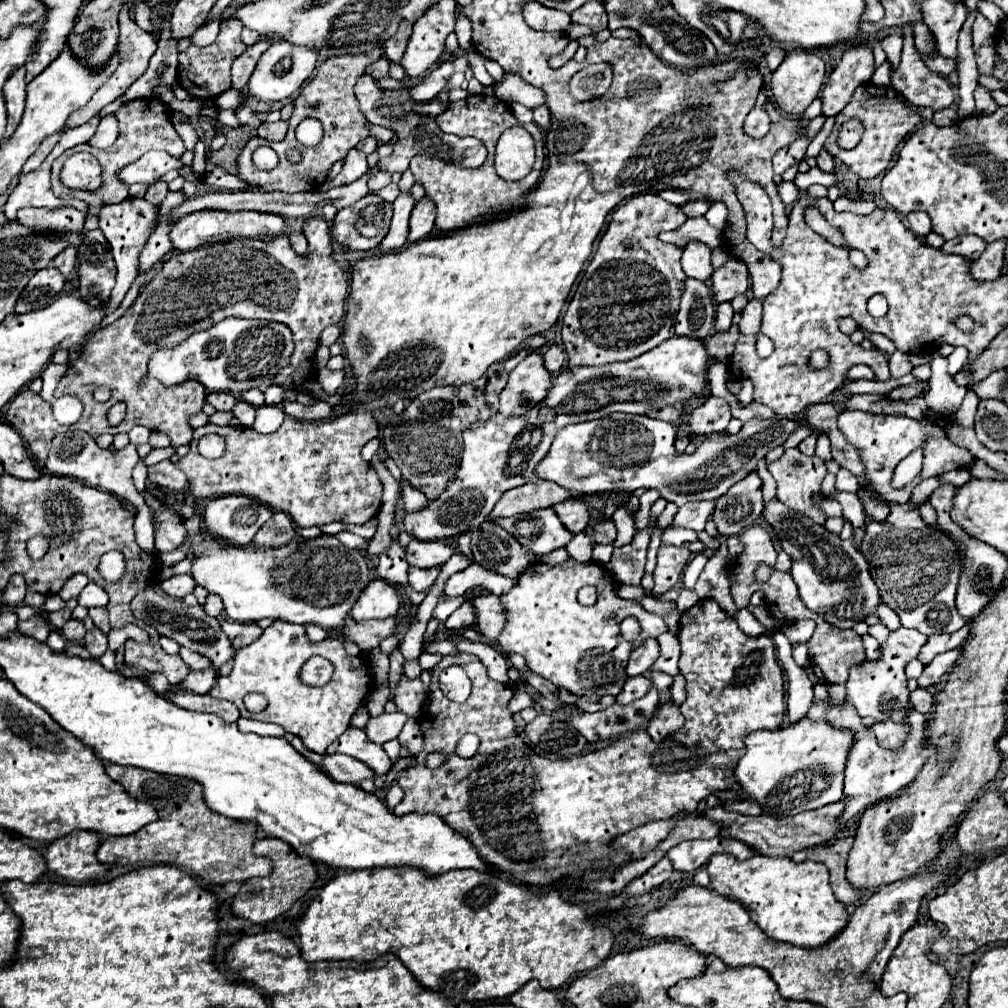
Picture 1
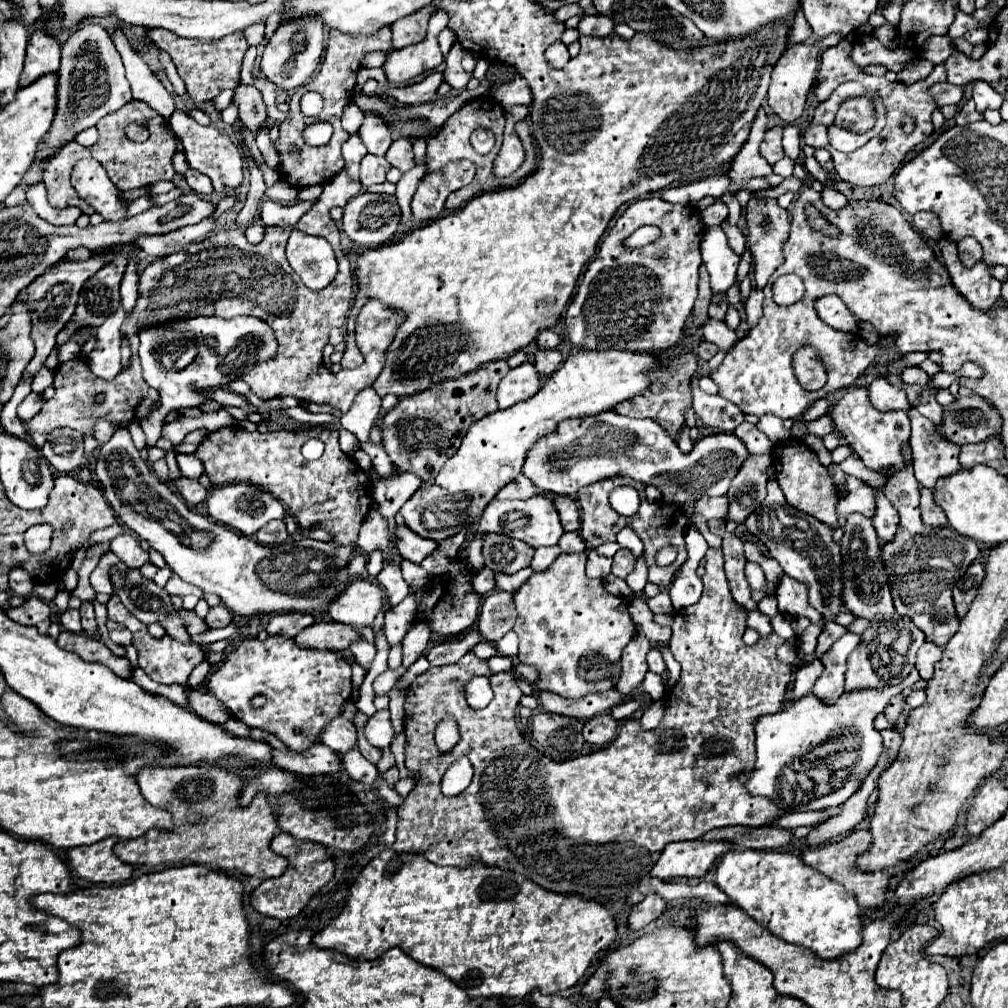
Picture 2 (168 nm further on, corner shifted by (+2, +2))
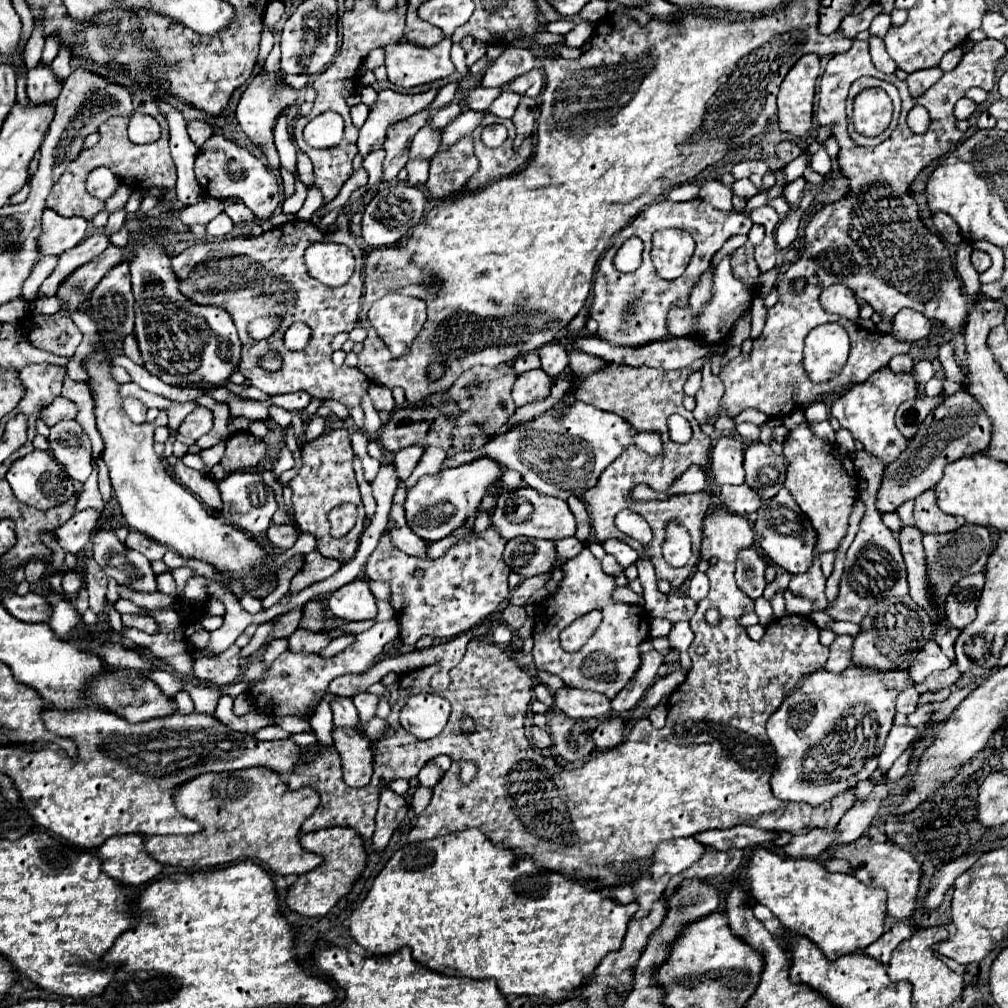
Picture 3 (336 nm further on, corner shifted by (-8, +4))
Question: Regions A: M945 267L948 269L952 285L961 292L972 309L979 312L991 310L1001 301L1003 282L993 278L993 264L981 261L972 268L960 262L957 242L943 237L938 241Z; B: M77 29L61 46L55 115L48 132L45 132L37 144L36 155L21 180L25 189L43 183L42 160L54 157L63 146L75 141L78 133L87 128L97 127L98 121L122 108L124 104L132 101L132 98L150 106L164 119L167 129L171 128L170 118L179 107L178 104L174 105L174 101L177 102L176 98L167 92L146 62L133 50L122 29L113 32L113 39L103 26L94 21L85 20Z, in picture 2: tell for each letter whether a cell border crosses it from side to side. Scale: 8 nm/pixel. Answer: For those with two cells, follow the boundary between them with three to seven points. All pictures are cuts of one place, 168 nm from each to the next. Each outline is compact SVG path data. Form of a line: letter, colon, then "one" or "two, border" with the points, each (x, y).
A: one
B: two, border (113, 39), (114, 47), (121, 59), (124, 75), (133, 97)

